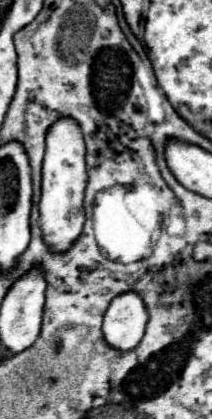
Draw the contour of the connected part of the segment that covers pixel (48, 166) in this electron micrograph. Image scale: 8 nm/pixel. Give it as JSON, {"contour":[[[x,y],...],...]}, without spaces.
{"contour":[[[66,117],[56,121],[46,137],[46,155],[42,165],[42,199],[40,199],[40,227],[42,237],[52,253],[64,253],[74,245],[84,225],[84,189],[86,189],[86,147],[80,127]]]}

